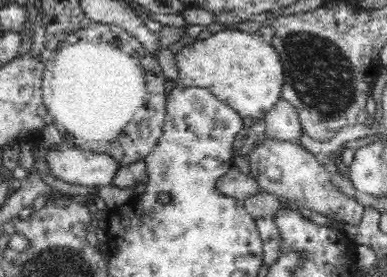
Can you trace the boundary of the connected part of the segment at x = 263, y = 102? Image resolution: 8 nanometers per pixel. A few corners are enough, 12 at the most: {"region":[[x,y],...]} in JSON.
{"region":[[222,30],[175,54],[179,85],[263,120],[285,72],[272,43]]}

